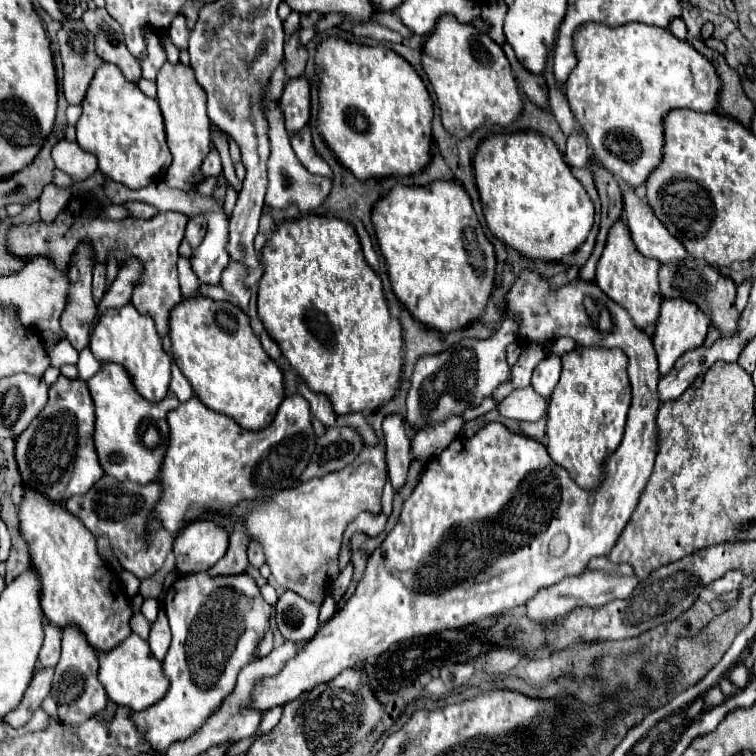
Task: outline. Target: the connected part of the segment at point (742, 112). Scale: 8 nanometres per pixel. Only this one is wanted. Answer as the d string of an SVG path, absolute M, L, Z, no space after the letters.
M694 38L692 46L702 52L718 70L720 80L722 80L722 92L720 92L720 108L724 114L732 116L734 120L738 120L740 124L748 126L752 112L754 112L754 104L750 102L750 98L744 94L742 84L740 84L740 76L734 68L730 68L724 60L724 56L718 50L708 48L700 38Z

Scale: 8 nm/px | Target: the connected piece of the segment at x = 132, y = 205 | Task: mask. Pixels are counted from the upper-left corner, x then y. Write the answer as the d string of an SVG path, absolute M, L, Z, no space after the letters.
M128 202L126 204L128 208L130 208L130 216L134 216L134 218L152 218L152 216L156 216L156 214L148 214L150 212L150 206L148 204L142 204L142 202Z

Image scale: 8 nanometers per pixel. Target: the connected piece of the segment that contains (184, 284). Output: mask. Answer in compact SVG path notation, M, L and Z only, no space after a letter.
M178 258L178 278L180 278L180 290L184 298L192 298L198 296L198 280L196 274L192 272L188 258Z

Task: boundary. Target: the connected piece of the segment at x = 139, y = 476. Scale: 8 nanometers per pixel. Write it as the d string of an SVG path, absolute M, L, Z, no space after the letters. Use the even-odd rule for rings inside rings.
M104 362L100 366L100 370L88 380L88 390L96 406L94 446L104 472L116 476L118 480L132 480L138 484L156 482L156 476L160 474L160 460L164 456L164 448L168 446L166 414L180 402L174 396L166 396L160 402L148 402L140 398L132 388L132 382L128 380L124 368L114 362ZM148 428L156 430L156 444L144 442L144 434L148 432Z

